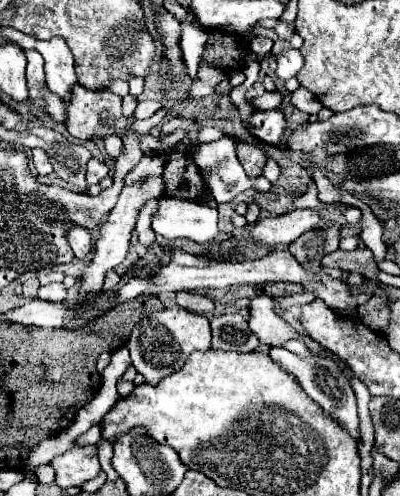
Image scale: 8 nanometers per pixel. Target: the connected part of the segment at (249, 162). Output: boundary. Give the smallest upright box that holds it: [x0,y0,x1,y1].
[223,133,265,179]

